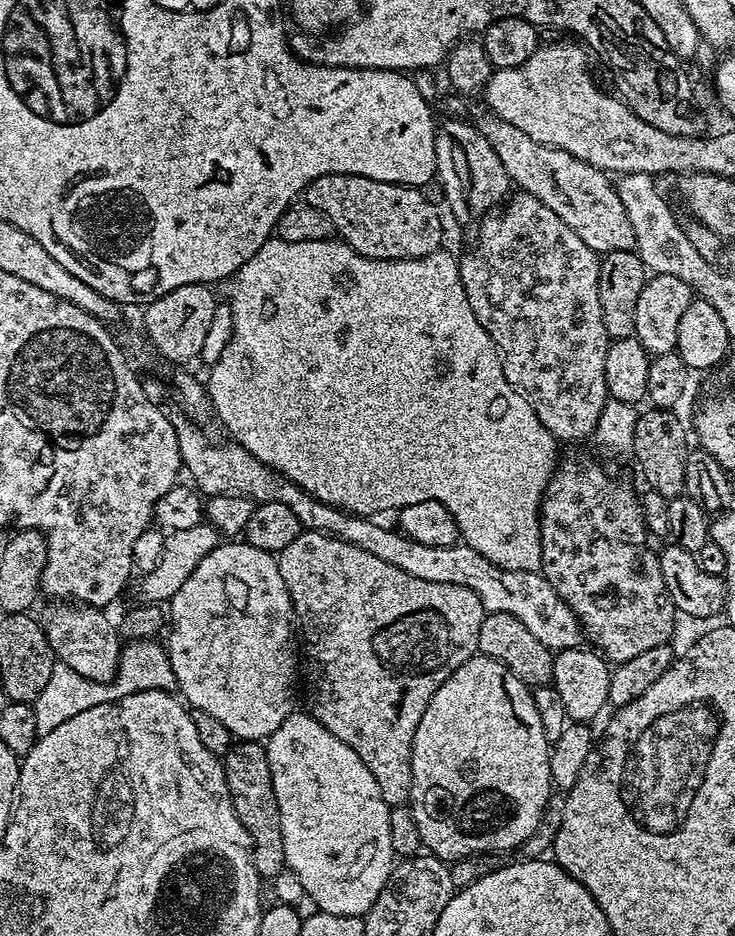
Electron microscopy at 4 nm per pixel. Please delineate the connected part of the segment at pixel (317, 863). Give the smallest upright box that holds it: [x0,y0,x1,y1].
[267,710,394,916]

